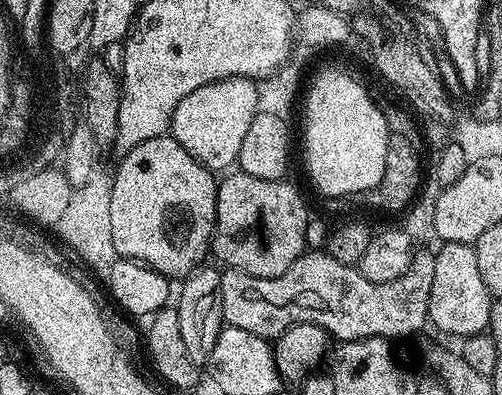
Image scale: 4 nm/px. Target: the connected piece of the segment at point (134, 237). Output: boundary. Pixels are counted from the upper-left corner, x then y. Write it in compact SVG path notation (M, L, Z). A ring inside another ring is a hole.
M163 136L160 138L149 138L140 144L136 144L131 150L125 151L121 155L122 163L118 166L118 171L113 171L113 184L111 190L111 226L112 243L115 245L115 252L118 256L131 262L142 262L145 266L151 266L157 274L164 275L171 280L182 280L187 275L193 273L198 267L201 267L211 253L210 237L214 234L214 221L216 220L216 196L218 195L219 179L215 171L208 169L204 164L195 160L188 151L180 145L172 136Z

